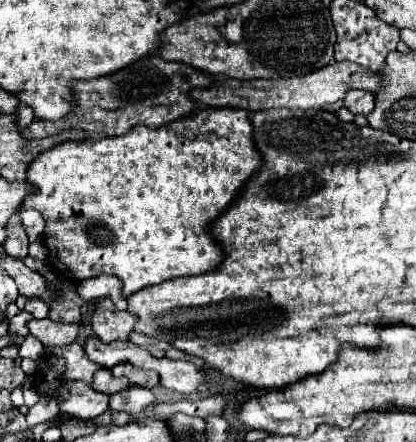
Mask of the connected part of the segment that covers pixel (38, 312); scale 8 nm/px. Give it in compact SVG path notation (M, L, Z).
M33 297L33 301L27 301L27 303L25 303L25 309L27 309L35 319L43 319L43 317L47 317L47 313L49 313L49 305L45 305L43 301L37 301L35 297Z

